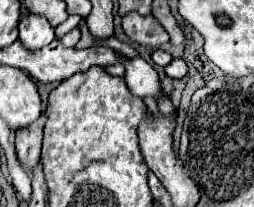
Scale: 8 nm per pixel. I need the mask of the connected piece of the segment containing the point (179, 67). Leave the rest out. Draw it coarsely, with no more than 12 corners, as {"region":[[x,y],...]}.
{"region":[[173,60],[165,68],[169,78],[187,74],[185,60]]}

